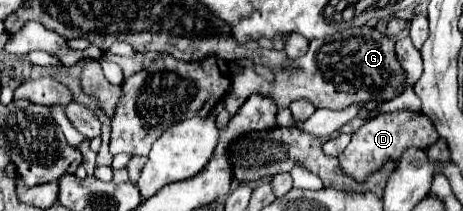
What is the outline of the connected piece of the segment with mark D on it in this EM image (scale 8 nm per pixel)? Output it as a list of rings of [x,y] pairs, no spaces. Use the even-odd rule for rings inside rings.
[[[409,110],[389,112],[369,120],[365,126],[361,126],[357,132],[351,134],[349,146],[339,154],[339,164],[347,176],[351,176],[355,182],[363,182],[367,176],[383,168],[387,160],[397,162],[403,156],[403,152],[407,152],[409,148],[427,150],[437,140],[439,140],[439,134],[435,132],[435,126],[425,114],[409,112]]]

